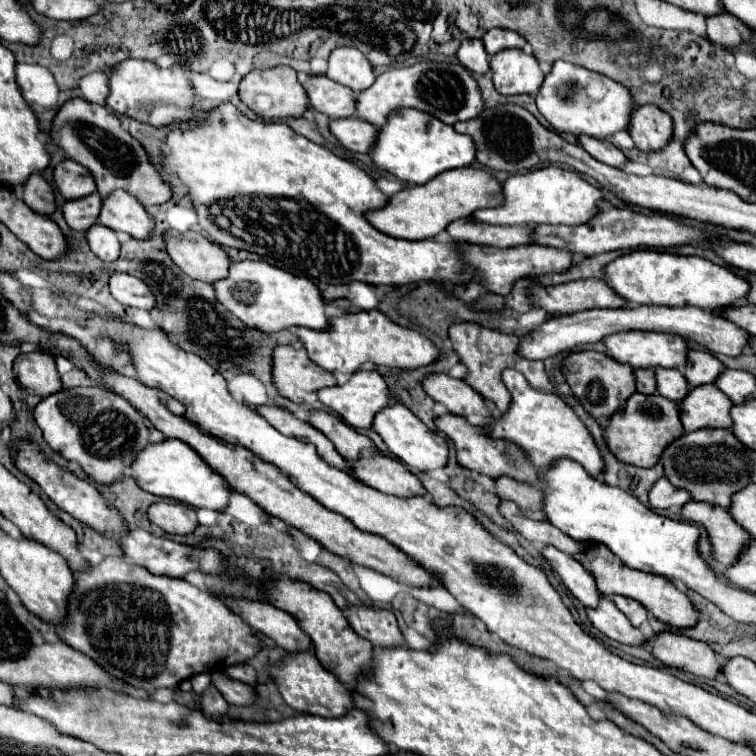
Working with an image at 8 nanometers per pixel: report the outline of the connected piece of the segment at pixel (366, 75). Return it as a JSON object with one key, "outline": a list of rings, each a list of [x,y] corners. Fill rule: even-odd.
{"outline":[[[339,47],[329,55],[329,67],[325,73],[329,79],[359,93],[373,85],[375,75],[371,63],[355,47]]]}

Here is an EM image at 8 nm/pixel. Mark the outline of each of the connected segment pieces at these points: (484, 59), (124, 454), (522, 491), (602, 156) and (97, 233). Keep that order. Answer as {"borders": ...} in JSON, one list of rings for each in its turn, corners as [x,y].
{"borders":[[[[463,39],[463,43],[457,49],[457,59],[461,65],[465,65],[473,73],[489,73],[489,55],[485,53],[481,39]]],[[[73,387],[53,393],[35,407],[35,421],[53,451],[75,461],[93,481],[103,485],[123,479],[137,453],[151,445],[149,427],[139,411],[105,387]]],[[[501,475],[495,479],[495,489],[499,495],[507,497],[509,501],[517,503],[521,513],[529,519],[537,519],[537,521],[545,521],[547,517],[543,515],[543,495],[539,495],[539,489],[529,485],[529,483],[521,483],[515,481],[507,475]]],[[[579,137],[583,149],[595,157],[597,161],[605,163],[605,165],[611,165],[611,167],[623,167],[627,163],[627,157],[623,155],[621,149],[617,149],[613,143],[609,143],[607,139],[591,139],[591,137]]],[[[95,223],[85,231],[85,239],[91,251],[101,261],[115,261],[119,257],[119,239],[113,229],[107,229],[105,225]]]]}

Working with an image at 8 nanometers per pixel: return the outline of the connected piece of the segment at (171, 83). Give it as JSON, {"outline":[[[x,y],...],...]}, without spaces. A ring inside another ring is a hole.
{"outline":[[[125,59],[111,67],[107,75],[109,75],[109,97],[105,99],[105,105],[113,113],[125,113],[137,121],[151,123],[155,127],[195,119],[195,113],[191,111],[193,93],[189,87],[185,67],[177,65],[171,69],[159,69],[151,61]]]}

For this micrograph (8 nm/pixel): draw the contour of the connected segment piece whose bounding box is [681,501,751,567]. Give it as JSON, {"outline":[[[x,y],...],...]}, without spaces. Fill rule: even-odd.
{"outline":[[[689,501],[681,509],[681,517],[689,523],[703,525],[707,529],[713,557],[727,567],[735,555],[739,555],[739,547],[743,541],[747,543],[747,531],[743,531],[739,525],[733,523],[731,515],[723,507],[711,505],[711,503],[699,503]]]}

